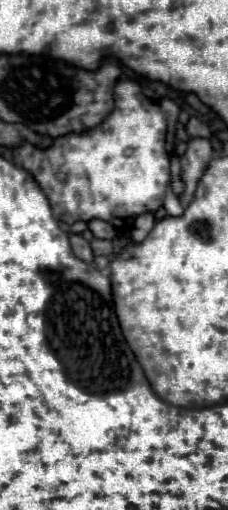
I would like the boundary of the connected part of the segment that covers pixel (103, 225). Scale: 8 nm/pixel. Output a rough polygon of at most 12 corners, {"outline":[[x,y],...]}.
{"outline":[[100,220],[88,222],[88,228],[96,238],[112,240],[116,228]]}

